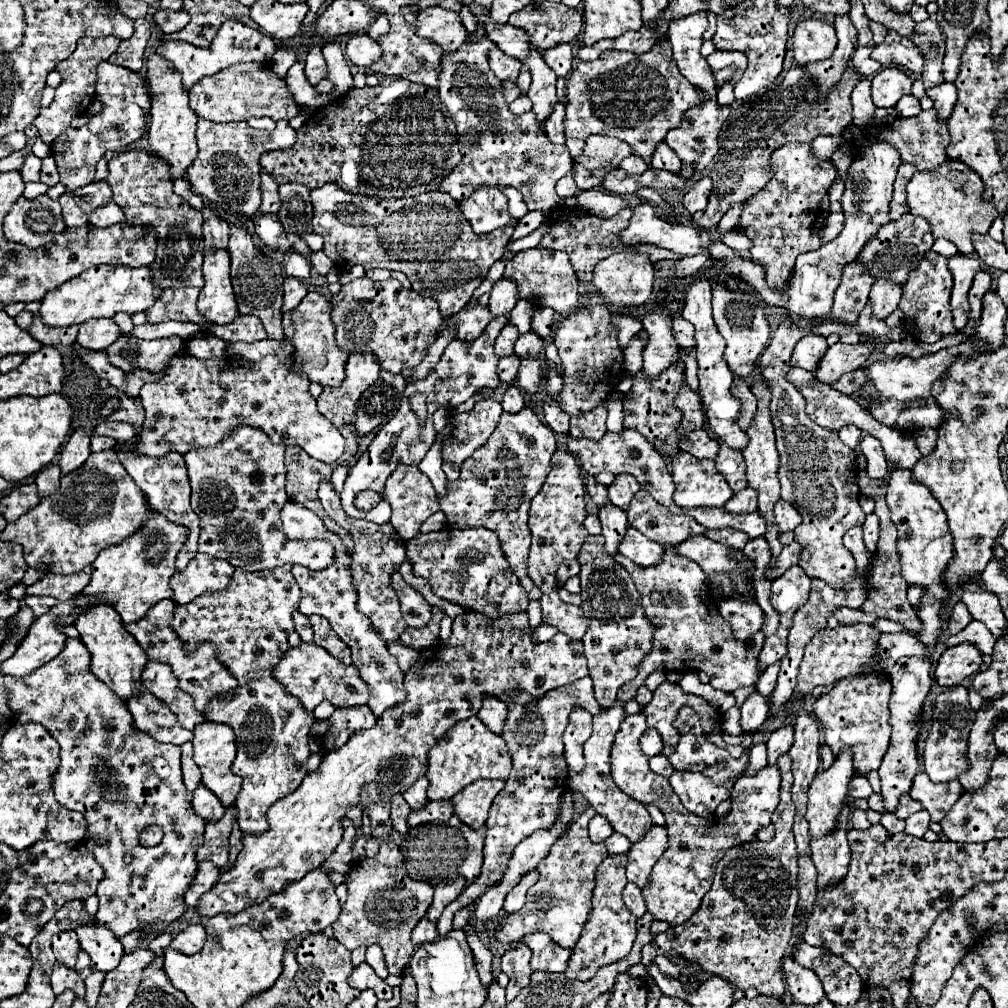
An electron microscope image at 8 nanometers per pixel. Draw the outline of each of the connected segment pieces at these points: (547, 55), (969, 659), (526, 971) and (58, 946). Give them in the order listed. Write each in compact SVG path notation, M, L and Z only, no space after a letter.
M556 44L552 48L546 48L542 50L542 56L544 56L544 62L550 64L550 68L556 72L556 76L566 76L572 68L572 44Z
M962 642L958 646L944 650L944 654L938 660L934 676L940 686L946 688L958 686L964 682L964 678L976 674L980 670L980 664L982 664L982 654L978 646Z
M518 944L516 948L510 948L504 956L502 956L502 972L508 974L510 982L506 986L506 1000L514 1000L516 994L528 986L530 982L530 974L532 974L532 968L530 968L530 954L528 948L524 948L524 944Z
M60 932L52 938L52 948L54 948L54 956L60 964L74 968L76 966L76 956L80 952L80 944L74 932Z

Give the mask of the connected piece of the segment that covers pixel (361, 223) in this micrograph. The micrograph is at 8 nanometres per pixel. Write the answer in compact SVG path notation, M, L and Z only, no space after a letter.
M324 184L314 188L310 198L314 206L314 234L324 238L322 250L338 270L346 270L356 264L366 270L400 270L408 276L418 294L438 302L444 318L466 306L472 292L486 278L490 266L502 258L502 252L514 234L514 226L502 226L484 236L472 234L458 202L440 190L416 198L382 200L348 194L336 184Z

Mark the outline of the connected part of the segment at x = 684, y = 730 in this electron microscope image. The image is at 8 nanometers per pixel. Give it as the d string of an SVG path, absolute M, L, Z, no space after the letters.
M682 708L676 718L676 728L680 730L682 738L674 750L674 754L668 758L676 770L688 770L688 772L700 772L708 776L714 784L724 784L736 776L740 776L748 768L748 752L744 752L740 758L732 758L724 748L718 748L702 738L700 718L696 718L696 712L690 708Z

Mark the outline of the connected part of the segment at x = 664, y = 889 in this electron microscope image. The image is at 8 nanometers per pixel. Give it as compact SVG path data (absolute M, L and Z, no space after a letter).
M642 712L632 714L620 726L614 746L612 746L612 778L618 788L642 804L654 804L666 818L670 846L662 858L654 864L648 884L642 888L648 912L670 926L686 922L700 906L700 900L712 884L712 874L716 860L724 850L736 844L754 840L756 830L770 824L770 816L776 810L780 794L780 772L776 766L764 766L754 776L740 776L732 788L732 810L722 818L700 818L688 812L676 792L672 790L668 778L658 776L648 766L648 756L640 750L638 738L646 730L646 716Z

